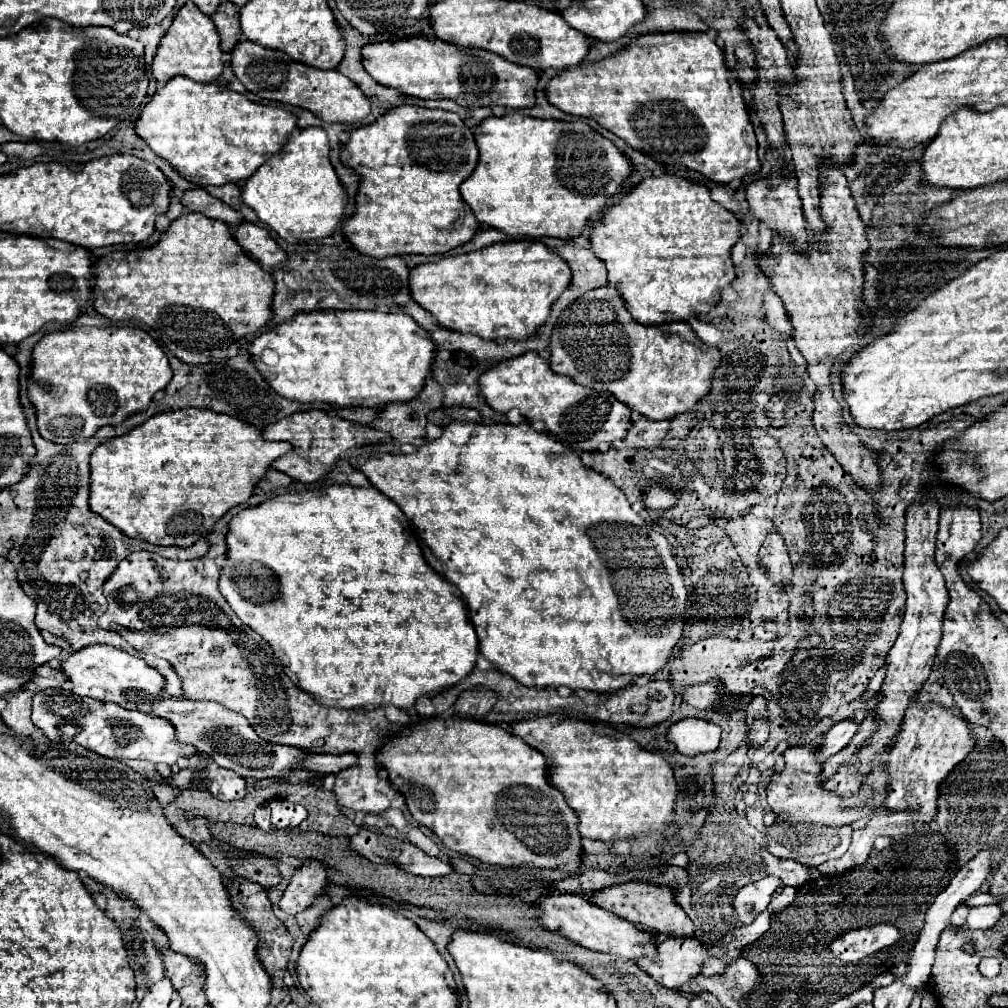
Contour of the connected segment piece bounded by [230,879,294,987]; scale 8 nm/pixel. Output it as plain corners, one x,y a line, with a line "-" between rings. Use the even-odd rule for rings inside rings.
234,879
232,885
230,885
230,895
232,895
232,903
236,905
236,909
242,913
242,917
258,933
258,957
264,963
264,969
270,973
270,977
274,981
274,987
282,987
282,973
286,969
288,955
290,955
290,949
294,945
292,935
282,925
282,921
272,913
272,905
270,905
268,895
266,895
266,891
264,891
262,885
252,883
248,879

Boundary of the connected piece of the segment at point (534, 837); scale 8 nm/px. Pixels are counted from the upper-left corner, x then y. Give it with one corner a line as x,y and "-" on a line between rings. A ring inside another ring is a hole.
424,717
410,735
398,735
384,743
380,749
380,765
388,771
392,785
406,797
412,817
432,829
448,849
486,865
558,869
566,873
580,869
582,835
578,831
576,813
550,783
546,757
502,727
466,717

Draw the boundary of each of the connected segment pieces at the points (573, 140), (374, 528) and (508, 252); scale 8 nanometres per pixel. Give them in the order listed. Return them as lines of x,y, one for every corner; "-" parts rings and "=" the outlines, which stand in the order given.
518,111
506,113
504,117
484,119
476,129
476,143
480,149
476,173
460,187
460,193
476,219
510,237
558,237
566,241
578,237
596,211
620,197
624,183
632,175
632,163
628,157
608,139
594,139
594,135
584,133
584,127
590,125
584,121
566,123
534,119
=
330,485
326,489
314,489
314,491
296,491
296,493
284,493
284,495
278,495
274,499
268,499
264,503
260,503
258,507
250,507
250,509
244,509
240,513
236,513
232,517
232,521
228,523
228,533
226,533
226,543
228,543
228,563
222,567
222,573
220,573
220,593
224,595
224,599
230,603
232,611
240,617
240,621
244,625
248,625
252,631
256,631
260,637
264,637
270,647
274,649
274,655
282,661
282,665
292,671
294,675
298,675
298,687
306,693
310,693
314,697
314,701
318,701
320,705
324,707
336,707
336,709
362,709
362,707
386,707
386,705
394,705
398,709
410,709
416,705
416,701
420,697
434,697
438,695
440,691
444,689
450,689
454,687
458,681
466,679
470,675
470,671
476,667
476,659
478,659
478,637
476,637
476,631
474,631
474,625
468,617
468,611
466,611
466,605
460,597
460,591
456,589
456,585
450,585
448,579
444,579
440,573
436,573
424,559
422,555
422,549
420,549
420,541
418,541
418,535
416,531
412,529
410,521
404,517
404,513
400,511
400,507
394,505
394,501
388,501
388,497
384,497
384,493
380,493
378,489
362,489
362,487
352,487
352,485
=
514,239
484,247
474,253
444,257
440,261
422,263
414,267
410,271
410,293
412,299
426,311
430,311
442,327
448,327
458,333
472,333
492,341
524,341
532,337
540,329
540,325
544,325
544,321
550,317
552,305
568,289
570,281
572,271
568,269
568,263
558,257
556,251
548,249
540,241

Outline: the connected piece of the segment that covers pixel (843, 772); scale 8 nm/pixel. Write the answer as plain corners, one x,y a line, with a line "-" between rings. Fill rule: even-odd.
854,763
854,765
842,765
838,773
826,781
828,789
834,789
842,797
850,797
858,787
862,777
868,773
868,763

